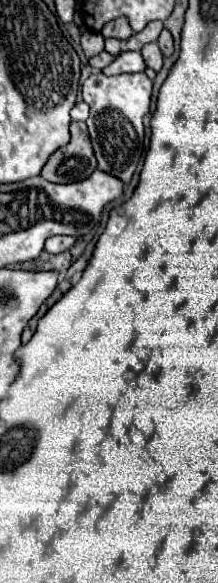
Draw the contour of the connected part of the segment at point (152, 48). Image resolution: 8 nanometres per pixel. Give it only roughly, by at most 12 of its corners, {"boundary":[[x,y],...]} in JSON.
{"boundary":[[156,43],[142,47],[150,69],[162,69],[162,53]]}

